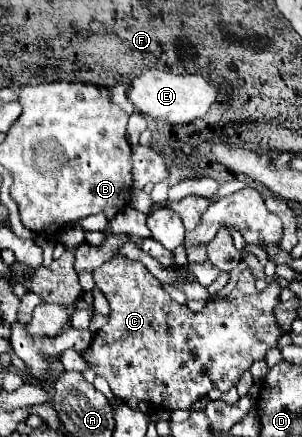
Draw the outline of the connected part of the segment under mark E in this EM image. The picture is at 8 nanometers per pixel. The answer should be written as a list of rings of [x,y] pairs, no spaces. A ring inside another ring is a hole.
[[[145,69],[139,77],[133,77],[127,87],[127,99],[135,105],[135,109],[153,119],[161,119],[167,123],[191,123],[201,119],[209,107],[215,103],[219,95],[219,87],[199,75],[173,75],[161,69]]]

